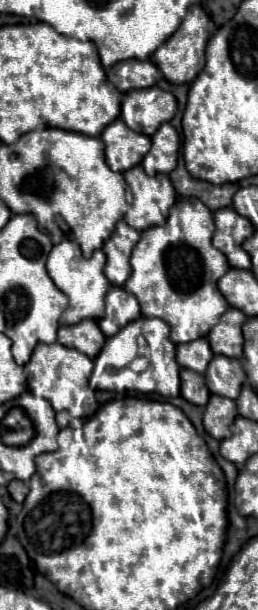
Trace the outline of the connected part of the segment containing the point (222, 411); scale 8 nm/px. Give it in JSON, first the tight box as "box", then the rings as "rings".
{"box":[204,396,236,440],"rings":[[[210,396],[204,412],[204,428],[216,440],[230,436],[230,424],[236,418],[236,402],[224,396]]]}

